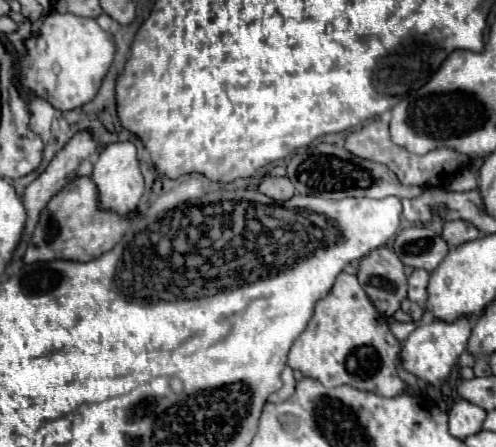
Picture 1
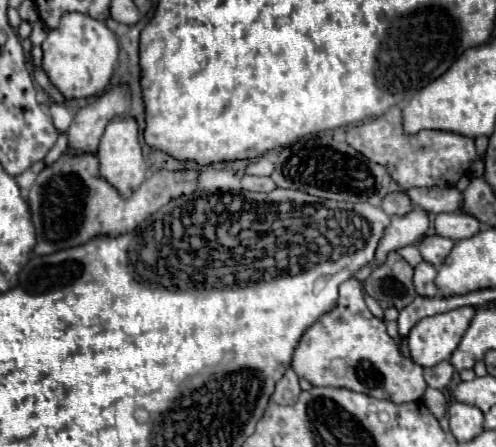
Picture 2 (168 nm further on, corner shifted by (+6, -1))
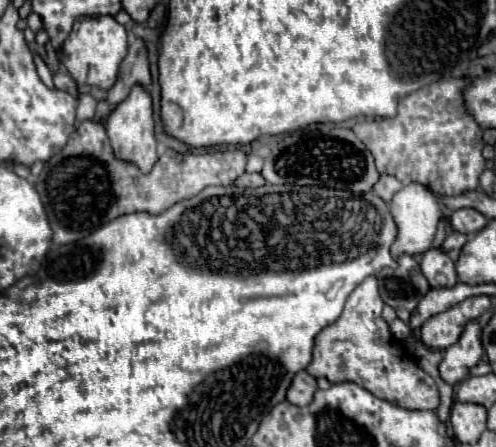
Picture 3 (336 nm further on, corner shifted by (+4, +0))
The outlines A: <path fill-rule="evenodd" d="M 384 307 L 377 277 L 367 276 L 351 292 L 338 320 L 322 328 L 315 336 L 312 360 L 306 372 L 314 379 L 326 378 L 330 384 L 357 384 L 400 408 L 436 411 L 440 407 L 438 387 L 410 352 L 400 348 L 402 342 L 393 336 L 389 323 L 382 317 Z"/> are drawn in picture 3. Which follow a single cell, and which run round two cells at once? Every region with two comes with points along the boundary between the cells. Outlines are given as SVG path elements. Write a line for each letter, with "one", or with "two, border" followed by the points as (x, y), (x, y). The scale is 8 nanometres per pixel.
A: one

